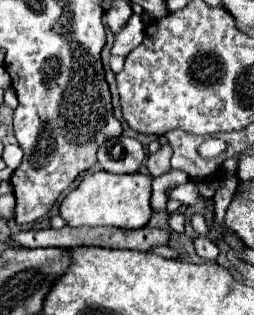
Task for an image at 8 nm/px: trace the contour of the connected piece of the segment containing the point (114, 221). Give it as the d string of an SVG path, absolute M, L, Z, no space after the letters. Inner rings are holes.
M105 170L87 174L81 184L71 190L61 202L61 216L69 226L119 226L143 228L151 218L151 176L149 174L111 174Z

